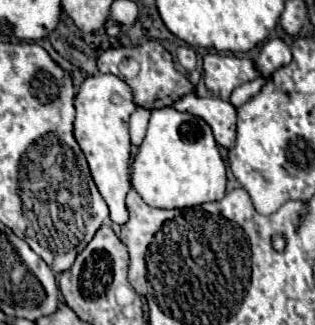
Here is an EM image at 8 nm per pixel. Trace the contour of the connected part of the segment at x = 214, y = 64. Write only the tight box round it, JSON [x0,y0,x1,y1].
[203,53,257,99]

